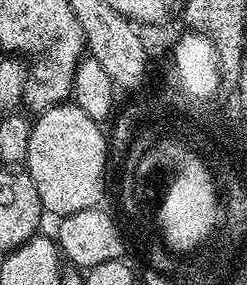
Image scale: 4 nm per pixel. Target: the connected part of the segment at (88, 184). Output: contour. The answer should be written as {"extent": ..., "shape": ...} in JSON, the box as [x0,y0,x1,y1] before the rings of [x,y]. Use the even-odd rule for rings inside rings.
{"extent":[25,101,107,217],"shape":[[[71,101],[48,107],[40,115],[43,116],[39,120],[36,118],[31,124],[25,170],[33,177],[33,185],[37,185],[37,194],[41,197],[44,212],[48,216],[62,217],[81,209],[100,206],[104,202],[103,182],[107,179],[107,139],[99,128],[102,126]]]}

